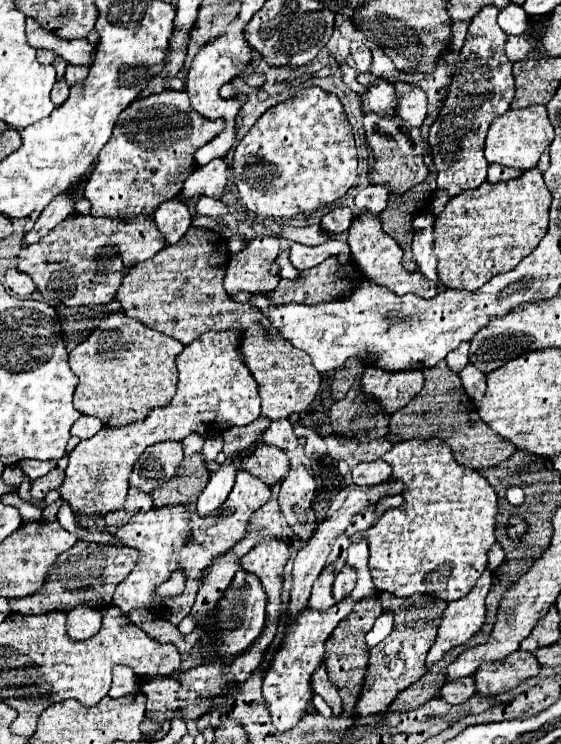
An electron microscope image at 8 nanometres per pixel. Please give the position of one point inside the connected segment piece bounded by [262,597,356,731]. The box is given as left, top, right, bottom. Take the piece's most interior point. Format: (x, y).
(286, 689)

